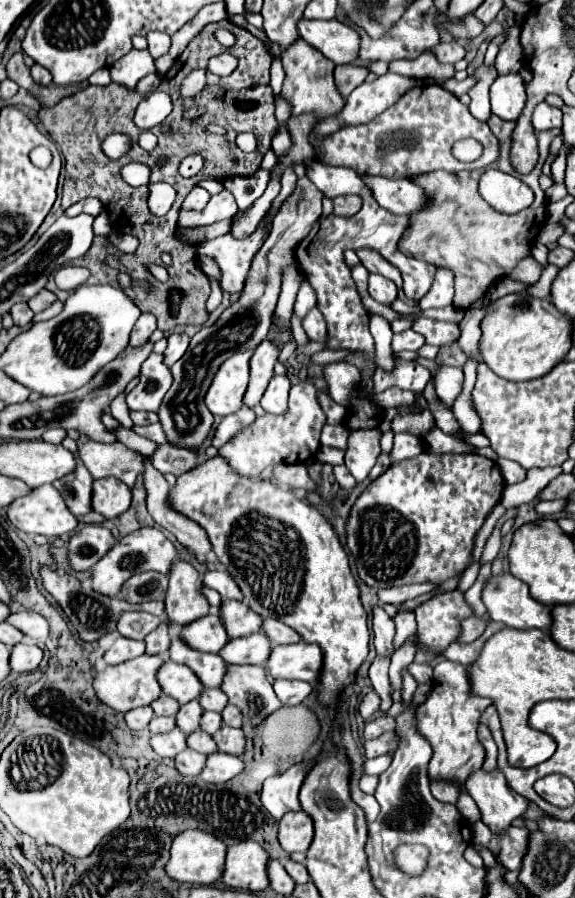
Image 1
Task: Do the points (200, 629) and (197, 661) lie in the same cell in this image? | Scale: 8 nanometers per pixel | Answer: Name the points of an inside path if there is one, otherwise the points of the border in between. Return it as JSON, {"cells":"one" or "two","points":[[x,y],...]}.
{"cells":"two","points":[[178,636],[181,640],[183,640],[185,644],[187,644],[188,647],[194,648],[196,651],[218,653]]}

